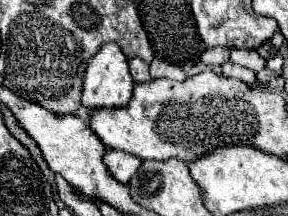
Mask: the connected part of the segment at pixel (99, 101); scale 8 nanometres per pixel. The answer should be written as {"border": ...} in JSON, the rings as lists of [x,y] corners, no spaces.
{"border":[[[108,42],[88,64],[82,104],[88,110],[122,108],[130,102],[132,90],[134,82],[128,72],[128,58],[124,58],[114,42]]]}

